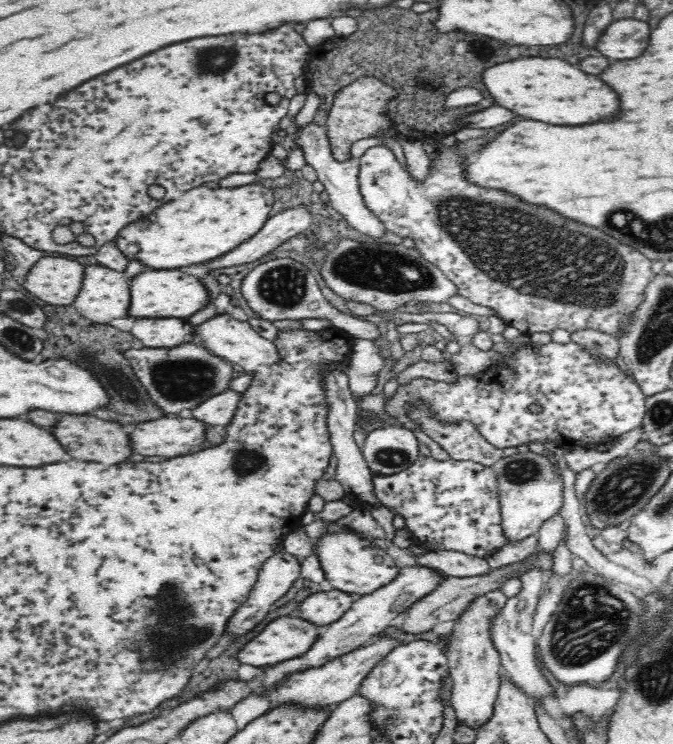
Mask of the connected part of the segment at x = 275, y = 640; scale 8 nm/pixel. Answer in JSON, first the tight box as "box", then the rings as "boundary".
{"box":[236,618,318,668],"boundary":[[[278,618],[278,620],[272,620],[266,624],[266,628],[256,634],[252,640],[248,640],[238,652],[236,652],[236,660],[242,662],[242,664],[248,664],[248,666],[256,666],[256,668],[270,668],[278,662],[284,662],[284,660],[290,660],[290,658],[296,658],[296,656],[302,656],[308,652],[308,648],[312,646],[312,642],[316,642],[318,638],[318,628],[312,626],[310,622],[304,622],[300,618]]]}

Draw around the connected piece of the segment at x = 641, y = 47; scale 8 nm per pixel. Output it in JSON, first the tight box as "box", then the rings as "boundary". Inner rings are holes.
{"box":[598,20,650,60],"boundary":[[[616,20],[598,40],[598,50],[614,60],[630,60],[644,54],[650,44],[650,26],[638,20]]]}

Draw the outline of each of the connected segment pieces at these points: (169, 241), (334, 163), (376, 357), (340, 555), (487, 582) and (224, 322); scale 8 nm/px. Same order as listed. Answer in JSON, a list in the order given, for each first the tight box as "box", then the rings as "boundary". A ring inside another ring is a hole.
[{"box":[116,184,272,270],"boundary":[[[264,184],[216,190],[200,186],[182,194],[178,200],[160,206],[160,222],[146,216],[132,226],[126,226],[116,238],[116,248],[130,262],[140,260],[158,270],[212,262],[226,256],[226,252],[240,248],[266,226],[268,214],[272,212],[272,196],[272,188]]]},{"box":[294,122,388,238],"boundary":[[[314,122],[308,124],[306,128],[298,130],[294,142],[296,142],[296,146],[298,146],[298,144],[302,146],[302,150],[304,150],[304,154],[306,154],[306,162],[316,170],[318,180],[326,186],[326,192],[330,194],[330,202],[332,202],[334,210],[338,210],[338,212],[342,214],[342,218],[344,218],[352,228],[356,228],[360,234],[366,234],[366,236],[372,236],[372,238],[384,238],[388,228],[386,228],[384,222],[378,220],[378,218],[374,216],[374,212],[366,206],[364,196],[362,196],[362,192],[360,192],[360,180],[358,180],[358,176],[360,176],[358,158],[360,158],[368,148],[372,148],[372,146],[376,146],[376,144],[380,144],[380,142],[376,142],[376,138],[368,138],[368,140],[356,142],[356,144],[352,146],[352,160],[348,160],[348,162],[340,162],[340,160],[334,158],[334,154],[332,154],[332,144],[330,144],[332,140],[330,140],[330,136],[328,136],[328,130],[322,128],[322,126],[316,126]]]},{"box":[344,338,384,400],"boundary":[[[354,338],[354,348],[350,358],[352,358],[352,366],[346,368],[344,372],[350,378],[350,388],[354,398],[358,400],[370,396],[370,392],[378,386],[378,374],[384,368],[382,352],[372,340]]]},{"box":[314,532,400,596],"boundary":[[[336,532],[318,538],[314,554],[322,564],[326,580],[330,580],[330,584],[336,590],[346,594],[360,594],[360,596],[374,594],[376,590],[382,590],[384,586],[394,582],[396,576],[400,574],[400,568],[384,550],[376,548],[376,544],[370,538],[360,536],[356,532],[342,532],[342,534]]]},{"box":[404,550,554,634],"boundary":[[[540,550],[534,552],[532,556],[528,556],[526,560],[522,562],[516,562],[516,564],[510,564],[510,566],[504,566],[504,568],[498,568],[498,570],[490,570],[488,574],[482,574],[482,576],[468,576],[468,578],[450,578],[446,582],[442,582],[442,586],[436,588],[436,592],[432,592],[428,598],[422,598],[422,602],[416,602],[410,610],[408,610],[408,618],[406,618],[406,624],[404,624],[404,630],[408,634],[418,634],[418,632],[426,632],[426,630],[432,630],[436,624],[440,622],[448,622],[448,620],[456,620],[460,618],[460,614],[468,608],[468,604],[486,594],[486,592],[492,592],[492,590],[498,590],[502,586],[504,580],[508,578],[520,578],[532,570],[540,570],[540,572],[550,572],[552,566],[554,566],[554,550]]]},{"box":[192,312,284,374],"boundary":[[[228,312],[228,314],[216,314],[208,322],[196,322],[192,340],[204,342],[204,346],[208,350],[212,350],[214,354],[226,358],[232,366],[234,364],[242,366],[248,374],[256,374],[256,372],[270,370],[272,366],[278,366],[284,360],[282,354],[280,354],[280,348],[274,342],[270,342],[264,336],[260,336],[252,328],[250,322],[238,322],[238,320],[234,320],[232,318],[232,312]]]}]

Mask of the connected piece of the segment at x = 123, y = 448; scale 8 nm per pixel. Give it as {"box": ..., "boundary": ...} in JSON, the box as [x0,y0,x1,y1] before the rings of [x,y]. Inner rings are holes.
{"box":[52,418,132,464],"boundary":[[[60,418],[58,426],[52,430],[64,450],[72,450],[72,458],[84,462],[102,462],[102,464],[120,464],[132,456],[130,434],[116,422],[106,422],[100,418]]]}

